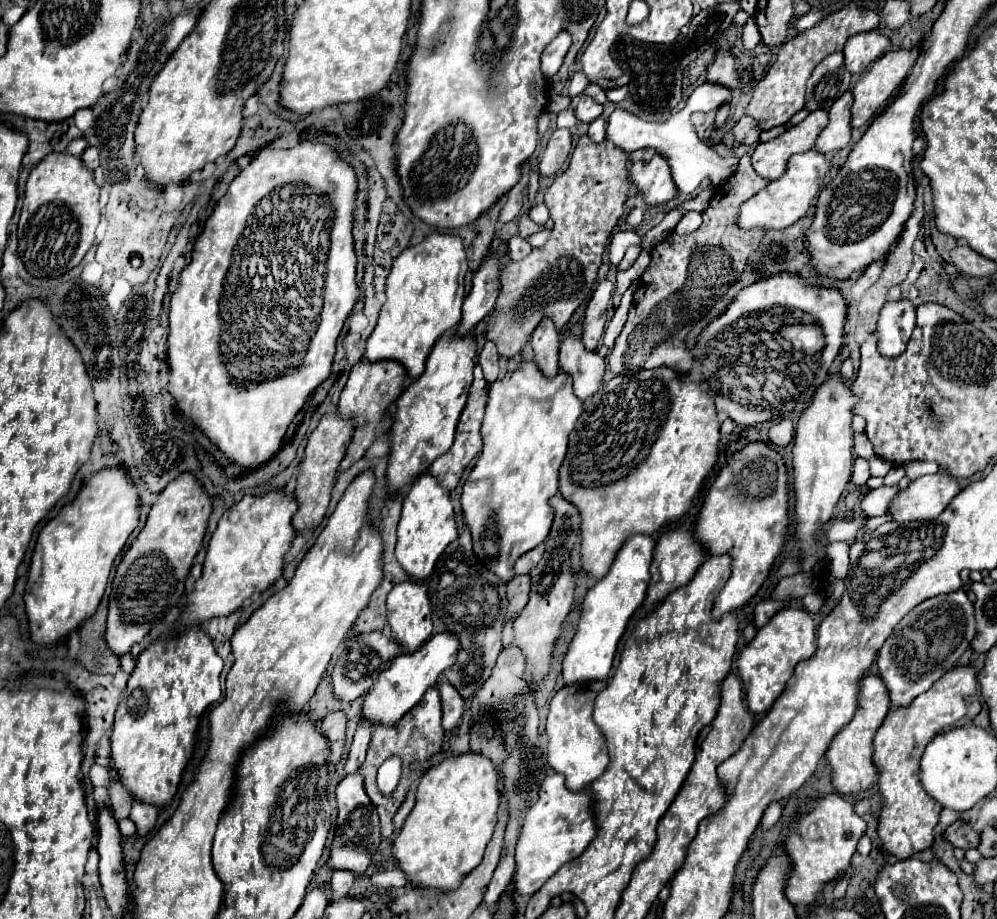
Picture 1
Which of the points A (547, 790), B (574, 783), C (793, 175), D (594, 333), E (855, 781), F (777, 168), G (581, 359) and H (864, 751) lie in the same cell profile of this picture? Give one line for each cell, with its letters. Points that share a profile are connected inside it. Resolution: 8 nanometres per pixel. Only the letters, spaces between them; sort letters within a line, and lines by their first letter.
A
B
C
D
E H
F
G

